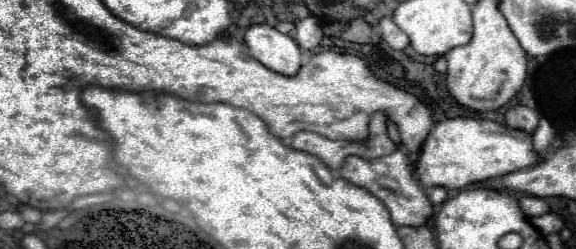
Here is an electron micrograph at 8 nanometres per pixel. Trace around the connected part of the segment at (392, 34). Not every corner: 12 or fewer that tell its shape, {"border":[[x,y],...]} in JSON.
{"border":[[390,17],[378,23],[380,37],[392,49],[404,49],[408,45],[406,33],[394,25]]}

